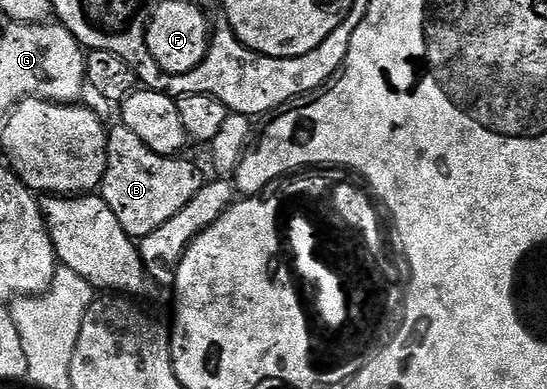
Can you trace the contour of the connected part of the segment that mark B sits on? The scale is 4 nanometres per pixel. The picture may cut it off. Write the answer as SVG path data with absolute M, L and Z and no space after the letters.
M122 125L112 126L107 133L107 160L103 181L99 184L98 194L113 209L117 221L121 221L121 229L131 239L143 239L153 229L161 229L173 213L181 213L189 201L205 182L205 176L184 157L174 155L158 155L141 141L131 130Z

